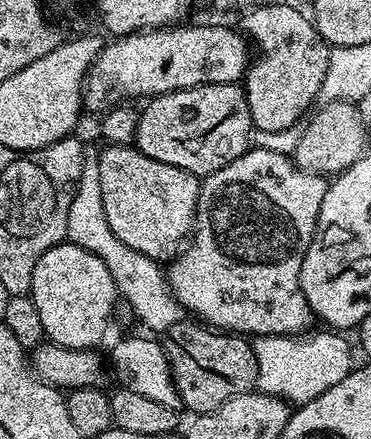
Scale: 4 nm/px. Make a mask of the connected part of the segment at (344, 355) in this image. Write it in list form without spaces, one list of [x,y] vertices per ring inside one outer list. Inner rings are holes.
[[[332,330],[323,331],[299,336],[255,337],[252,349],[258,362],[256,388],[287,400],[289,405],[299,406],[326,394],[330,386],[338,386],[353,370],[352,348],[340,337],[343,335]]]

